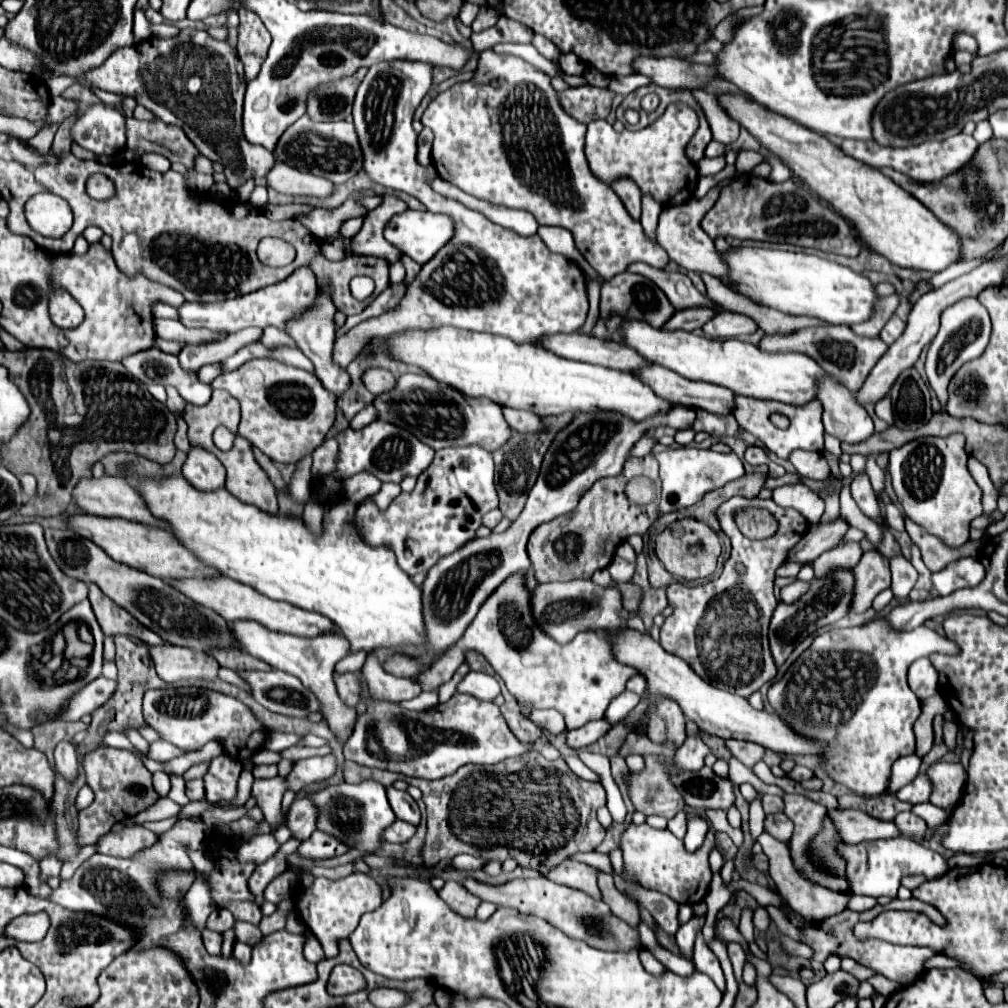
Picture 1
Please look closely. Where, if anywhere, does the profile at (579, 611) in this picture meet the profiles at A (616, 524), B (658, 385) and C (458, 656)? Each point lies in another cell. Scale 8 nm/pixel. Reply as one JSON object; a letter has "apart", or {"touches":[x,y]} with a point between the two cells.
{"A":{"touches":[564,581]},"B":"apart","C":{"touches":[548,634]}}

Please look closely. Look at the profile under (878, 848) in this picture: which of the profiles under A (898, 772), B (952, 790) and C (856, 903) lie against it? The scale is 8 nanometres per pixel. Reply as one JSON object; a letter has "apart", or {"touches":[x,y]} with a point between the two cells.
{"A":"apart","B":"apart","C":{"touches":[864,895]}}

